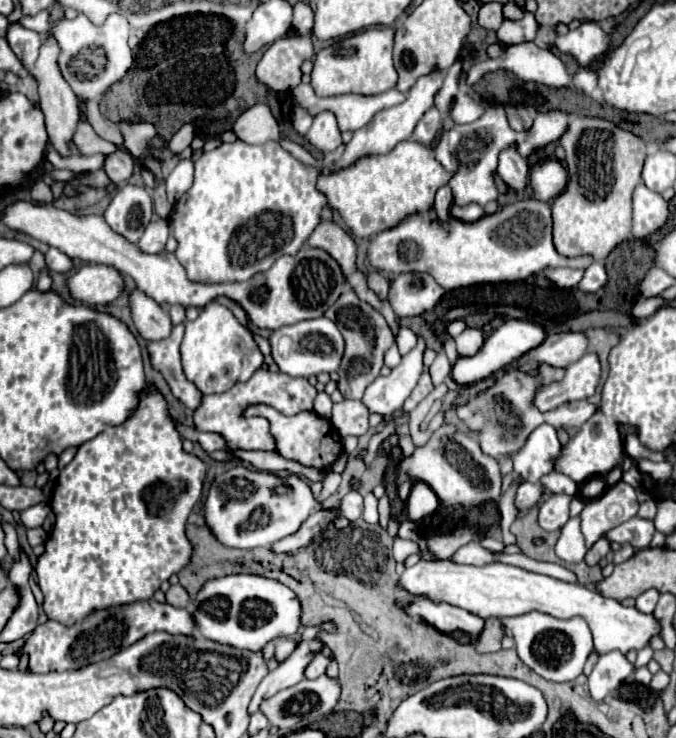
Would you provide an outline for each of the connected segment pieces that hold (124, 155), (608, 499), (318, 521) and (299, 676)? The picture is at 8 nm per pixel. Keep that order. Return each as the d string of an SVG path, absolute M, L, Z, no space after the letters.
M117 150L115 154L107 156L107 162L105 162L103 170L111 178L111 182L127 184L129 178L133 176L133 156L125 150Z
M625 482L607 488L597 500L587 502L581 510L581 532L587 546L591 546L609 526L619 526L637 514L637 492Z
M323 510L313 512L313 514L299 526L299 530L297 530L295 534L291 534L291 536L287 536L287 538L283 538L283 540L277 540L275 544L269 546L269 550L275 552L275 554L291 554L291 552L307 546L307 544L321 532L321 528L323 528L327 522L333 522L335 516L339 516L337 510L333 510L333 512L323 512Z
M305 636L305 638L301 638L301 642L293 650L293 654L261 680L261 684L259 684L253 700L249 704L249 712L251 714L257 712L263 698L269 698L269 696L273 696L279 690L295 686L297 682L301 682L305 678L303 672L305 672L307 664L313 660L313 656L321 654L323 648L325 648L325 642L319 640L317 636L311 636L311 638Z

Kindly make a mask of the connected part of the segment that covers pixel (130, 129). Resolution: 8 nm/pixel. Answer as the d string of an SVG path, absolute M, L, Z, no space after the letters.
M119 122L117 126L119 126L119 130L121 130L123 136L125 136L125 148L127 148L135 158L147 154L147 144L149 144L149 140L157 134L153 124L143 124L143 122L139 122L139 124Z

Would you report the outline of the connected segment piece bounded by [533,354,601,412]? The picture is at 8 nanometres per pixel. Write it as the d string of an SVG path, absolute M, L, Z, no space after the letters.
M585 354L583 358L565 368L561 380L539 386L533 404L539 412L549 412L565 402L585 400L595 394L599 376L601 376L599 358L595 354Z

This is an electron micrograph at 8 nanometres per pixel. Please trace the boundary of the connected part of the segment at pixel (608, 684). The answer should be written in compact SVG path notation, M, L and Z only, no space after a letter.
M607 652L599 656L593 672L589 674L589 692L593 700L603 700L621 682L633 676L633 664L621 652Z

